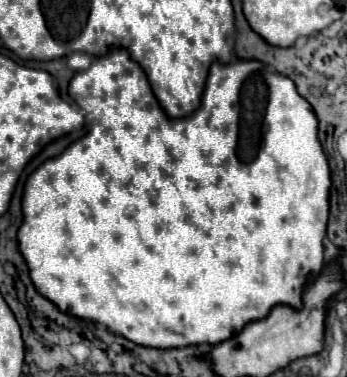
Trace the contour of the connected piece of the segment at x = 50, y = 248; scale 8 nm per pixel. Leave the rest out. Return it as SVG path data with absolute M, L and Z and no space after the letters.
M111 49L107 55L95 59L91 63L89 69L75 73L75 77L69 81L69 95L73 97L73 101L77 103L79 109L83 109L83 113L87 115L89 121L93 121L89 125L89 131L77 139L73 145L69 145L59 157L45 161L39 169L35 169L27 181L25 181L25 191L23 191L23 199L21 199L21 211L23 211L23 223L17 231L17 241L19 241L19 253L23 255L27 267L29 267L29 277L35 285L35 289L49 299L61 313L85 319L85 321L93 321L93 323L103 323L109 331L113 331L115 335L123 335L125 339L143 345L143 347L155 347L155 349L171 349L171 347L187 347L187 345L217 345L225 339L235 337L249 321L255 319L263 319L275 305L289 305L293 309L301 309L303 307L303 289L307 287L307 283L311 279L315 279L321 269L323 269L323 237L325 237L325 227L327 227L327 215L329 215L329 187L331 187L331 177L329 177L329 163L327 157L319 145L317 139L317 121L315 121L315 113L311 113L311 105L307 105L307 101L303 101L303 97L299 97L295 83L279 73L275 73L271 67L259 63L259 61L245 61L238 59L231 65L223 65L223 63L213 63L209 69L205 91L203 91L201 99L201 107L185 117L185 119L169 119L163 109L159 107L155 95L151 93L151 85L147 81L147 75L143 73L143 69L129 57L129 53L125 49Z

